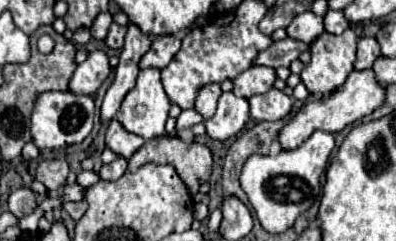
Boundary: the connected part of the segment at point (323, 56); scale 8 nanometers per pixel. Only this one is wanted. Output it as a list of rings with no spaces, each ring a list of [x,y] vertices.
[[[352,28],[344,34],[320,34],[310,46],[310,62],[304,66],[300,78],[312,94],[330,94],[342,86],[356,62],[358,36]]]

